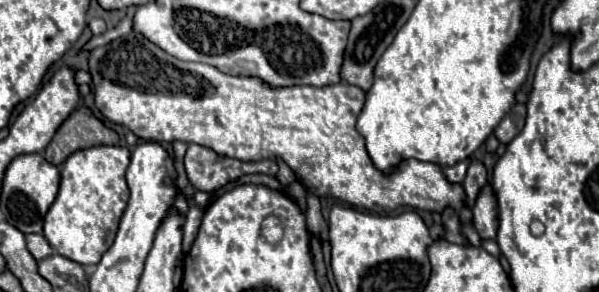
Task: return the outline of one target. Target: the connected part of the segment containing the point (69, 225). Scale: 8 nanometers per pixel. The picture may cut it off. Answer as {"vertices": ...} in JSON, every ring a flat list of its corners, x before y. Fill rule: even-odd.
{"vertices":[[93,146,77,150,65,160,59,194,43,224,45,238,61,256,89,266,99,264,101,256,111,248,119,220,129,202,129,188,125,182,127,166,129,150,125,146]]}

